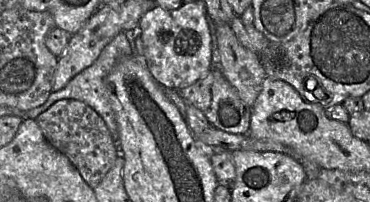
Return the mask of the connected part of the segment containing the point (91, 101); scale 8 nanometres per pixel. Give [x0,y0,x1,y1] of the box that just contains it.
[26,32,133,146]

